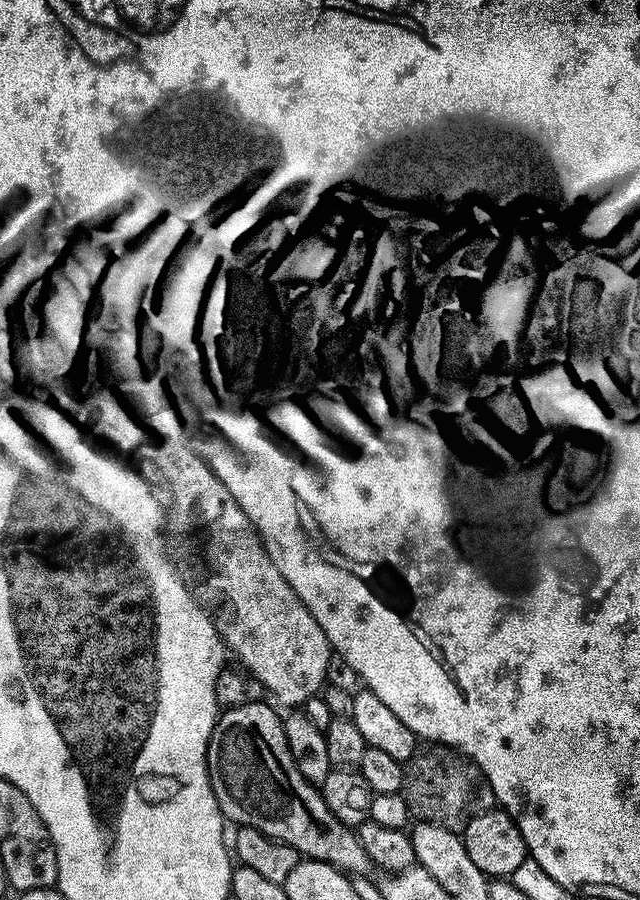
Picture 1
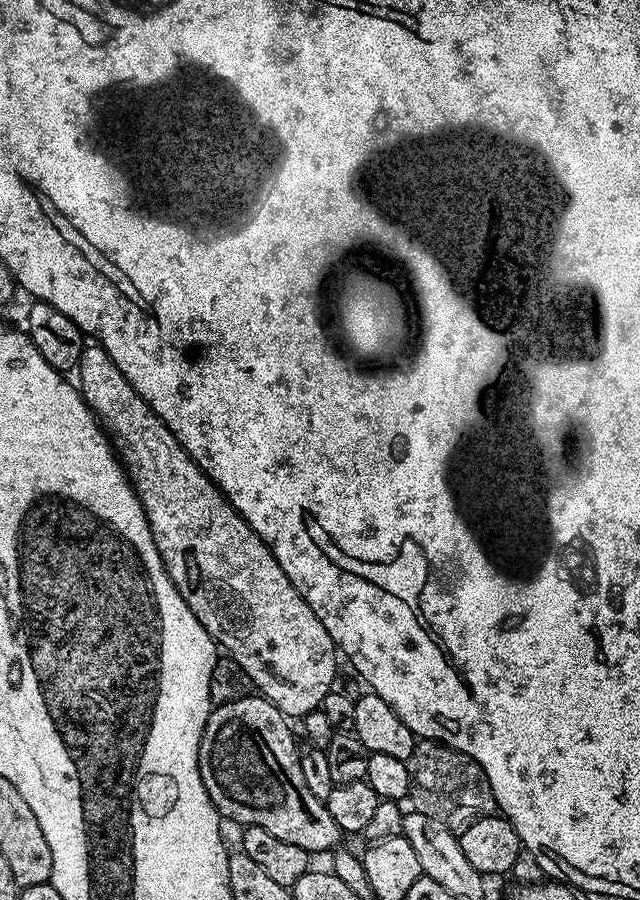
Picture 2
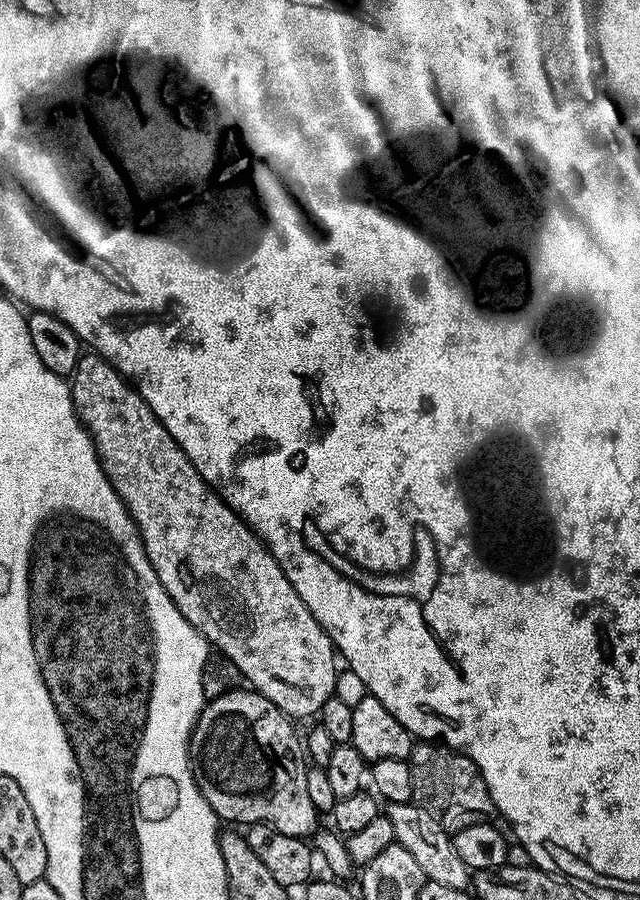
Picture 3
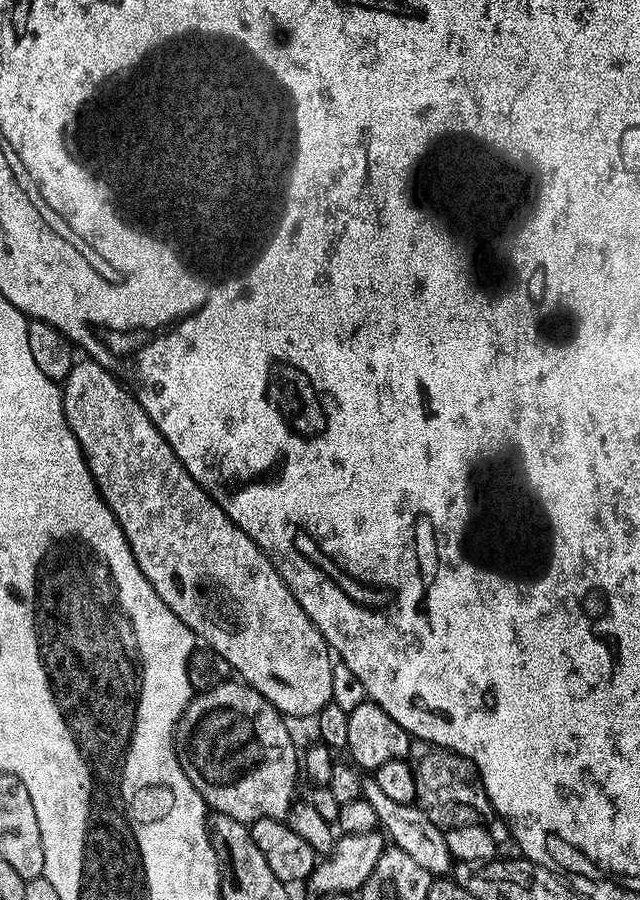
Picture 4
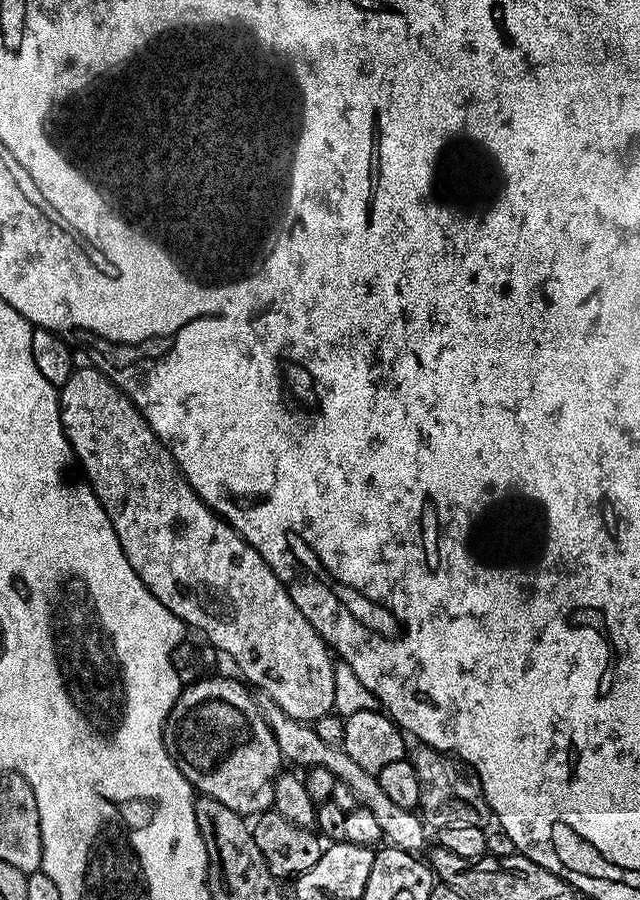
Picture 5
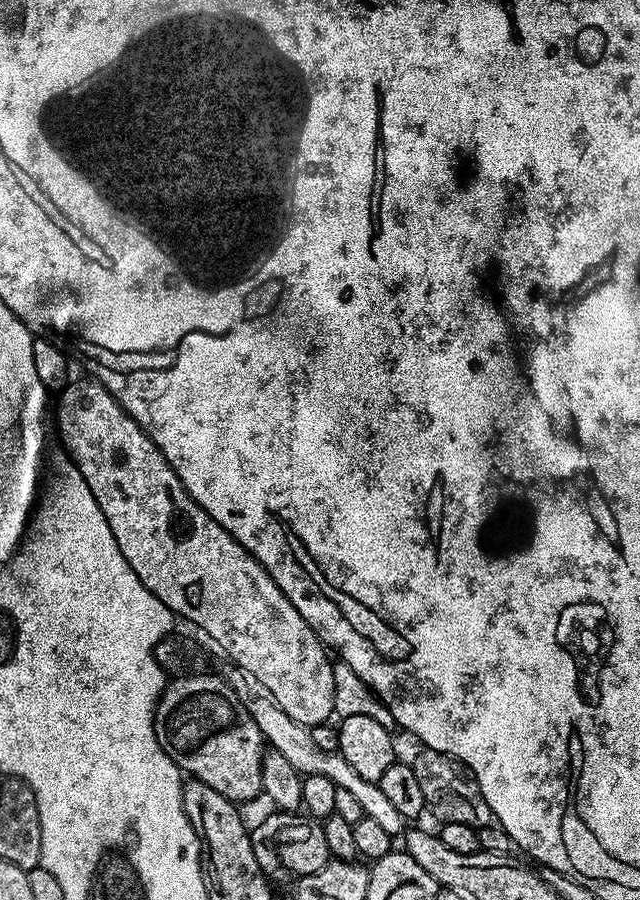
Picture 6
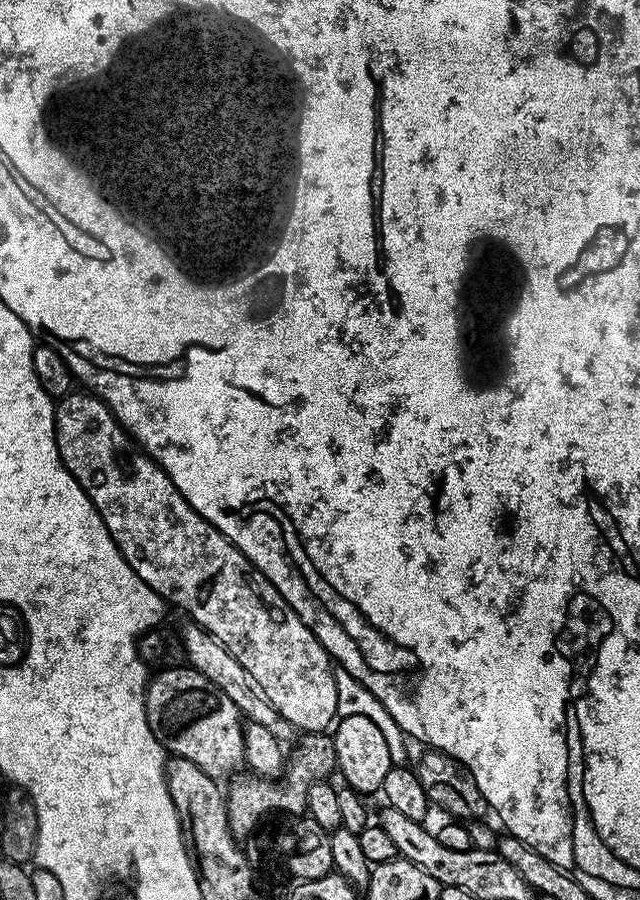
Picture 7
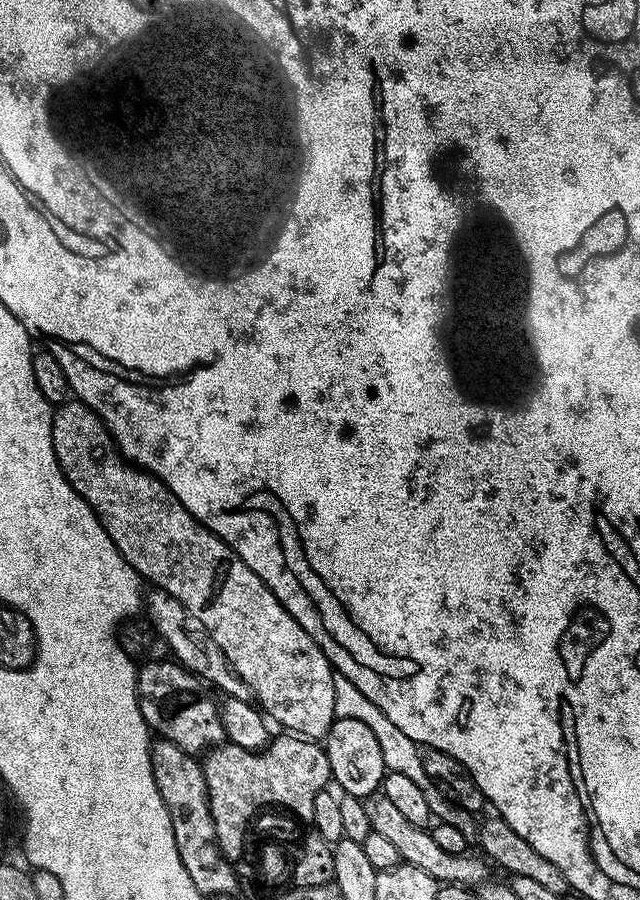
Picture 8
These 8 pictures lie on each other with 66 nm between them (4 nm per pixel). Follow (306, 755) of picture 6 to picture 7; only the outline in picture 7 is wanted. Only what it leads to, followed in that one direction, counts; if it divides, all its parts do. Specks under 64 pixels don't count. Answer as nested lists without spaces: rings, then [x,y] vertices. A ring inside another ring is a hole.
[[[187,623],[178,628],[178,635],[184,644],[184,655],[190,667],[198,670],[198,674],[210,678],[210,682],[214,682],[214,686],[218,686],[218,690],[222,690],[222,694],[226,694],[226,698],[230,698],[230,702],[238,706],[240,715],[245,721],[266,726],[266,730],[270,730],[270,734],[274,734],[274,738],[282,742],[288,742],[292,735],[295,737],[298,729],[290,722],[286,722],[286,718],[282,718],[278,710],[274,710],[270,698],[266,698],[266,690],[247,672],[246,666],[242,666],[242,662],[238,662],[238,658],[234,658],[234,654],[230,654],[226,646],[219,644],[199,624]]]

